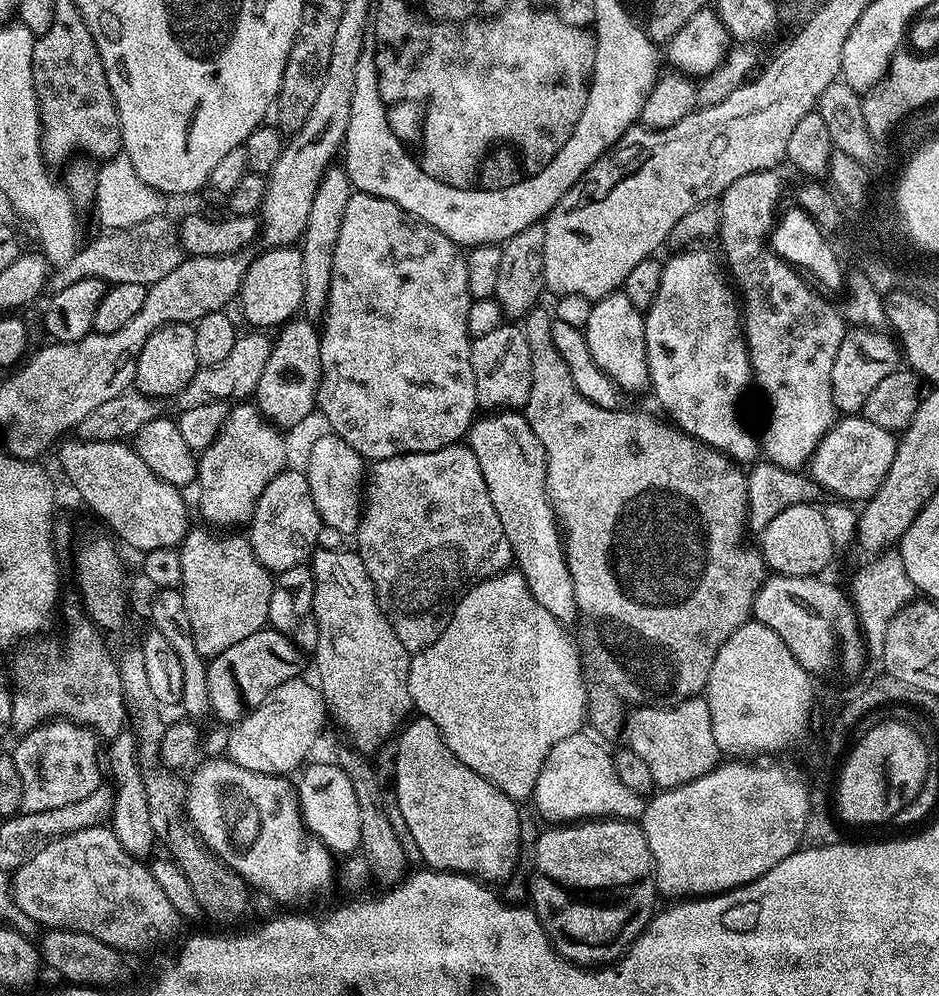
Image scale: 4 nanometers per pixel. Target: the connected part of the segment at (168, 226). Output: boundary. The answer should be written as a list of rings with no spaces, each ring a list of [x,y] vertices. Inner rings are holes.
[[[161,214],[134,226],[104,230],[99,233],[101,236],[94,237],[89,244],[88,241],[81,243],[74,258],[49,275],[47,291],[53,293],[66,290],[66,286],[74,286],[74,282],[82,282],[86,278],[102,280],[108,286],[122,282],[138,282],[147,286],[166,278],[166,274],[170,274],[170,270],[174,270],[174,266],[186,258],[177,229],[166,217]]]

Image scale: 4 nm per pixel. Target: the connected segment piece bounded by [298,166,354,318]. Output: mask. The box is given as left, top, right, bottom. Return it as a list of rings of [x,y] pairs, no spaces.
[[[333,166],[318,182],[318,190],[314,190],[314,202],[310,205],[310,215],[306,218],[304,234],[298,241],[302,254],[302,294],[304,303],[302,312],[308,318],[320,318],[328,305],[328,286],[330,274],[334,268],[334,246],[338,246],[338,234],[342,231],[342,217],[346,215],[346,202],[350,202],[353,194],[352,183],[348,181],[348,173],[343,167]]]

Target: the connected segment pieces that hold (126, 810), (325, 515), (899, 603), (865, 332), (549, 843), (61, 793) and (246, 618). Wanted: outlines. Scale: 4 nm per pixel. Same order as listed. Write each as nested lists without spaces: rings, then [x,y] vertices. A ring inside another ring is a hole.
[[[128,730],[121,732],[111,744],[112,749],[109,752],[107,749],[106,760],[107,763],[108,760],[110,762],[110,776],[117,790],[110,804],[110,827],[123,848],[135,858],[142,860],[151,852],[156,837],[150,823],[149,800],[146,798],[143,773],[140,771],[138,745],[135,735]]]
[[[334,434],[320,436],[308,452],[306,475],[310,482],[310,494],[320,515],[321,524],[334,526],[346,538],[360,526],[362,493],[366,487],[366,461],[350,445]]]
[[[887,549],[877,555],[876,562],[870,566],[862,567],[852,580],[850,598],[856,610],[857,620],[860,624],[861,636],[864,639],[865,653],[869,659],[883,659],[886,642],[886,629],[890,619],[898,610],[912,602],[916,591],[910,576],[906,572],[899,551]]]
[[[853,327],[845,335],[842,346],[838,346],[838,358],[834,358],[834,370],[830,374],[837,413],[859,413],[870,390],[874,390],[886,374],[897,371],[901,360],[902,353],[897,341],[887,331]]]
[[[616,817],[589,818],[585,821],[568,822],[563,826],[548,827],[552,828],[546,829],[536,840],[536,857],[532,860],[530,884],[540,884],[540,880],[548,880],[550,884],[546,890],[552,890],[554,898],[546,902],[544,912],[542,906],[534,909],[536,917],[541,922],[546,922],[548,938],[556,947],[556,951],[573,964],[577,966],[611,964],[619,960],[633,941],[644,932],[658,906],[658,903],[656,904],[658,889],[654,870],[649,865],[645,832],[637,821]],[[640,866],[644,867],[639,870]],[[572,867],[577,870],[581,888],[584,886],[599,888],[598,884],[602,886],[614,884],[611,886],[612,892],[614,888],[636,888],[636,892],[632,892],[632,896],[628,896],[628,900],[624,900],[620,908],[588,908],[588,904],[576,904],[576,900],[568,900],[568,896],[564,896],[564,892],[560,892],[558,888],[558,872],[568,872]],[[626,880],[628,884],[616,884]]]
[[[47,720],[42,726],[23,733],[19,739],[11,755],[22,778],[23,811],[58,810],[58,806],[71,809],[101,787],[101,741],[91,728],[69,720]]]
[[[189,527],[179,546],[182,558],[179,590],[190,614],[194,646],[200,656],[211,658],[268,624],[274,576],[256,560],[247,535],[224,536],[228,534],[204,528]]]

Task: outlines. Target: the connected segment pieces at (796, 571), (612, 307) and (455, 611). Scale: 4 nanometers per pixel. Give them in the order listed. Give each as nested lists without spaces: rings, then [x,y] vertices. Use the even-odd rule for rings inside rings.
[[[795,504],[782,510],[782,514],[778,514],[778,518],[774,518],[774,522],[770,522],[766,530],[759,533],[758,540],[758,551],[764,557],[765,565],[778,576],[820,576],[823,568],[831,562],[834,552],[826,518],[816,504]]]
[[[617,290],[595,301],[590,310],[590,318],[586,318],[586,326],[582,331],[594,362],[598,362],[600,369],[621,390],[628,393],[649,387],[644,312],[636,308],[630,298],[626,298],[624,291]]]
[[[505,570],[498,576],[489,576],[487,580],[479,581],[463,598],[459,604],[452,609],[446,630],[428,648],[423,648],[420,652],[412,656],[410,666],[410,698],[412,707],[419,715],[425,716],[442,734],[446,746],[462,761],[470,770],[474,770],[482,778],[486,778],[498,790],[502,790],[512,800],[523,802],[531,797],[536,790],[538,774],[544,765],[544,759],[550,754],[550,750],[562,738],[570,738],[570,734],[581,731],[585,727],[588,714],[588,686],[584,674],[582,663],[582,652],[576,649],[574,641],[568,637],[569,629],[560,624],[546,606],[538,606],[534,594],[530,594],[530,586],[526,578],[518,570]]]

